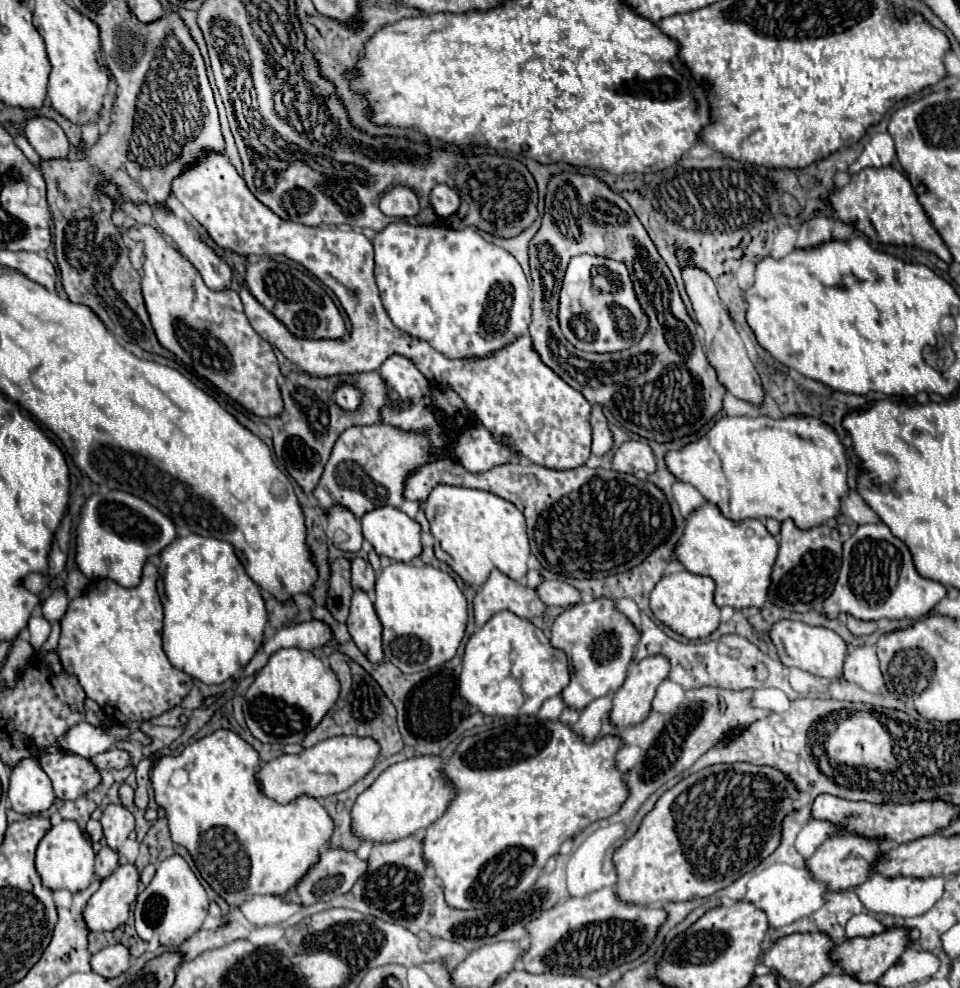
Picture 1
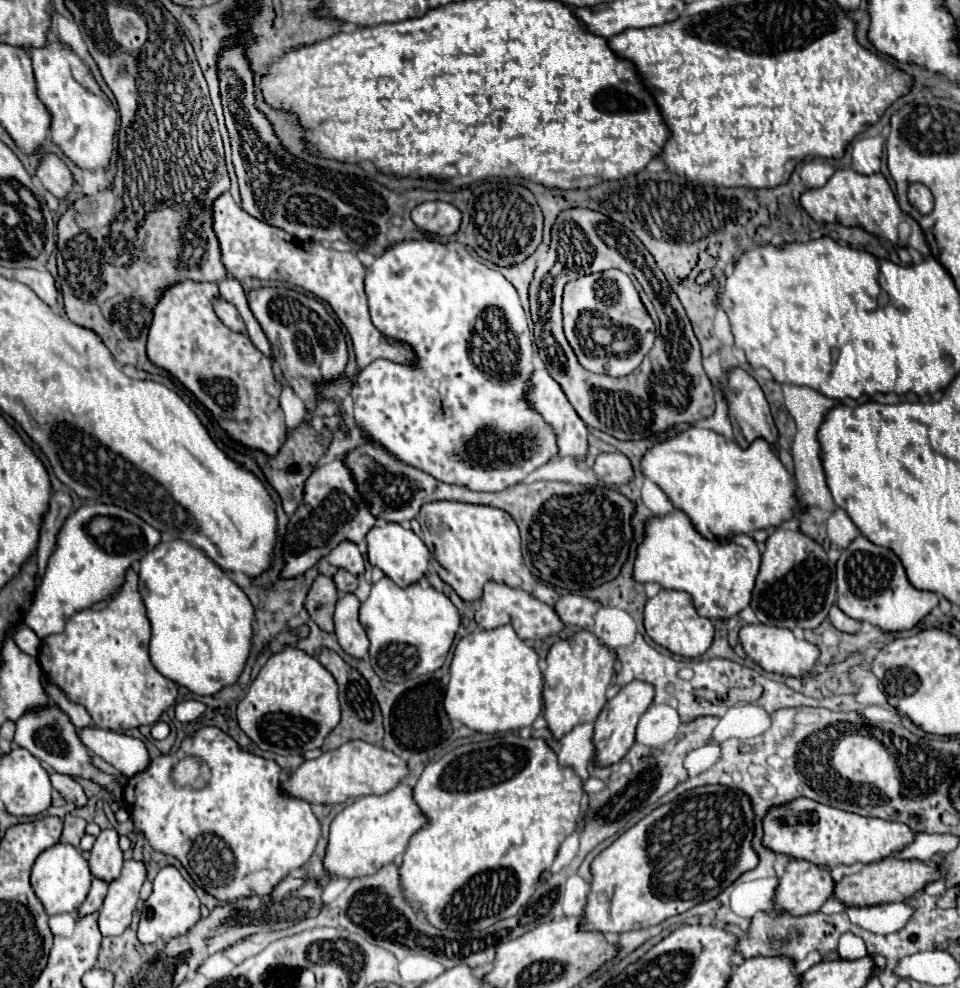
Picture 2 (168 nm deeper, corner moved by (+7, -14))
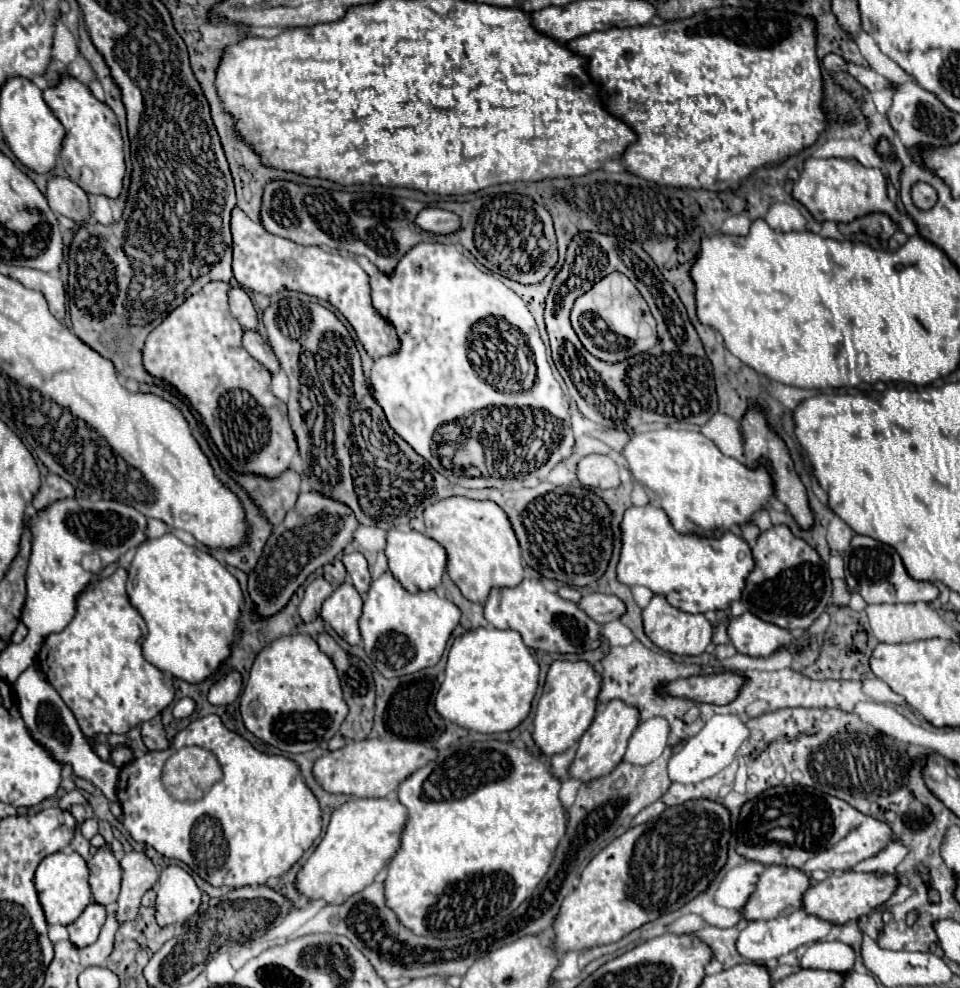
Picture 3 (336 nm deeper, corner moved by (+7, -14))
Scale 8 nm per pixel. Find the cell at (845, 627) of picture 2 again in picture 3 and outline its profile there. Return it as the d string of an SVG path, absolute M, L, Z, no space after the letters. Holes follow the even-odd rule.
M843 578L833 580L833 602L839 606L849 604L849 590L847 590L847 584Z

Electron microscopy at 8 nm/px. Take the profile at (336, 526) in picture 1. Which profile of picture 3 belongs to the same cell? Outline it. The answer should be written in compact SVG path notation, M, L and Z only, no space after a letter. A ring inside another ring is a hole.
M359 552L347 554L347 556L343 556L343 566L349 574L349 580L357 588L357 592L365 594L369 590L369 584L371 584L371 576L369 576L369 570L367 570L365 556L359 554Z

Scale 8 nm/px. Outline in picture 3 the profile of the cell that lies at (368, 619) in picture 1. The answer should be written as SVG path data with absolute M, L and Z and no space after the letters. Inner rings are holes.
M343 582L325 600L321 616L343 640L347 640L349 644L359 644L361 642L361 634L359 634L361 606L363 602L359 592L349 582Z

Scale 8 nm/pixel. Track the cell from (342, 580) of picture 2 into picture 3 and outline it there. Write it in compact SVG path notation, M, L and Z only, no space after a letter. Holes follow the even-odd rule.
M335 558L333 562L325 564L323 566L323 576L325 576L325 580L329 580L329 584L333 584L333 588L337 588L339 584L343 584L345 578L347 578L343 562L339 558Z

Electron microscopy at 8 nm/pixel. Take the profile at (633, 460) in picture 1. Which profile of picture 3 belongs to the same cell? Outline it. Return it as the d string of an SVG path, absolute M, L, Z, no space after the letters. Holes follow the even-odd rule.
M591 454L579 460L577 478L585 488L617 488L619 486L619 466L609 456Z

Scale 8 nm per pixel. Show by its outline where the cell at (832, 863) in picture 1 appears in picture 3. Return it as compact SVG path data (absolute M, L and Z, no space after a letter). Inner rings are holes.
M767 866L741 910L745 920L769 920L791 914L803 906L801 898L811 886L805 872L787 866Z

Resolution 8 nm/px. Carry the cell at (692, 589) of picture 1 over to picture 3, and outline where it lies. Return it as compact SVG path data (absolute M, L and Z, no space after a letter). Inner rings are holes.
M653 596L649 606L643 610L643 628L645 628L647 638L655 646L659 646L665 652L677 654L677 656L699 656L707 650L713 638L711 624L703 614L681 612L679 608L673 608L663 596Z

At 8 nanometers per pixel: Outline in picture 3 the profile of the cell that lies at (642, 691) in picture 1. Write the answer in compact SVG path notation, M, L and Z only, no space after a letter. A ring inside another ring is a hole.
M611 700L605 706L605 710L597 712L593 724L587 728L587 732L579 740L577 754L575 754L575 758L573 758L573 762L569 766L569 776L577 778L577 780L581 780L585 784L589 784L589 782L593 782L593 780L597 780L601 776L607 776L623 760L629 736L633 734L637 724L639 724L637 708L627 706L621 700Z

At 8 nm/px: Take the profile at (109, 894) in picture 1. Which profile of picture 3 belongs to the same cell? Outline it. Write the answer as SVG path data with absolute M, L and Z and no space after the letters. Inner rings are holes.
M135 850L127 852L119 864L123 870L123 882L117 898L117 920L127 922L137 916L143 894L151 890L157 880L157 870L145 852Z

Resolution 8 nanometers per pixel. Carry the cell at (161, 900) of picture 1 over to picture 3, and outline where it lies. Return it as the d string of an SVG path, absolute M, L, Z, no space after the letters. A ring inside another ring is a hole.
M167 866L161 870L159 890L157 890L157 922L167 926L173 922L185 922L197 912L201 904L201 890L189 872L181 866Z

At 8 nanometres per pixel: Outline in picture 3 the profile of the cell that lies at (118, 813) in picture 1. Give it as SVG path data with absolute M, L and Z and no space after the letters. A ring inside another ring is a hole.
M101 846L99 852L87 862L89 866L89 886L91 886L91 902L107 906L117 900L119 884L121 884L121 866L113 856L109 846Z

